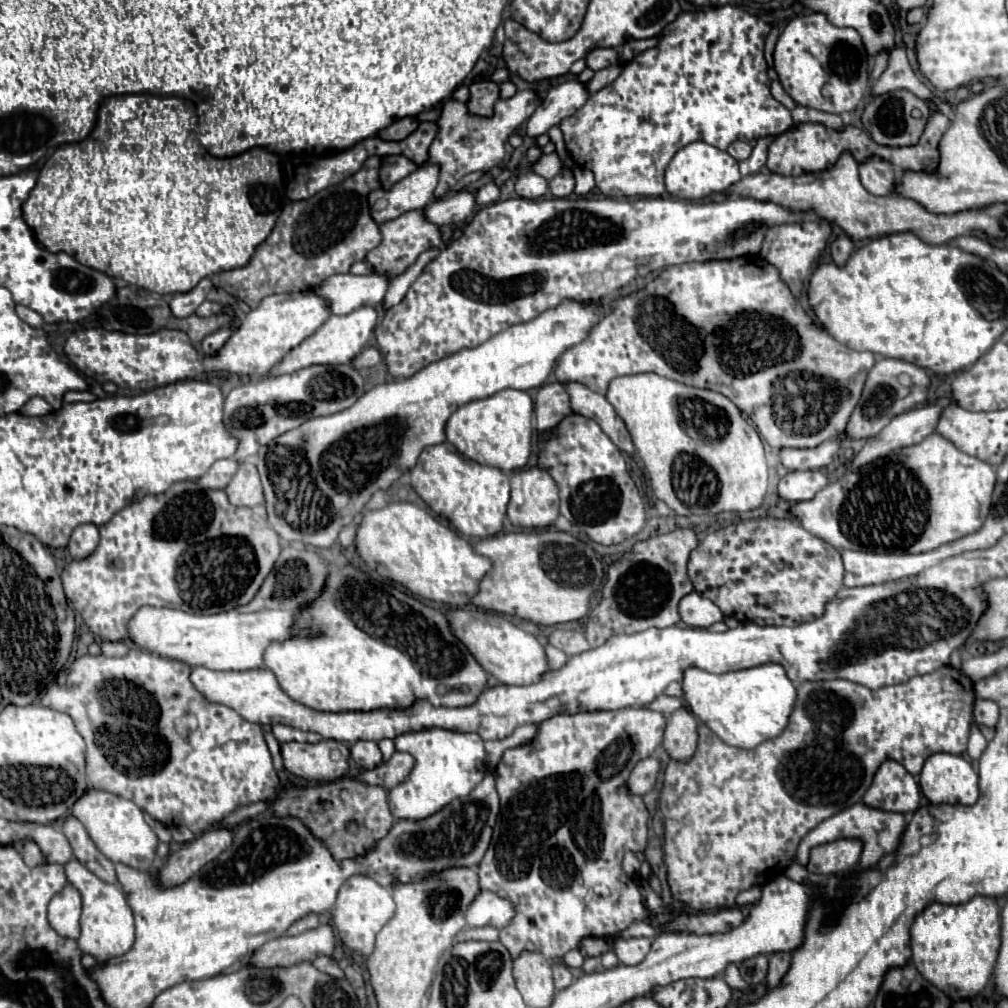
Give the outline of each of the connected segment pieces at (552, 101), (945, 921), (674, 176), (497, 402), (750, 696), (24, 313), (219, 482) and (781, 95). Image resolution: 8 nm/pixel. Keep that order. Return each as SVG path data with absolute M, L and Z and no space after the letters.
M570 79L566 83L560 83L552 87L544 99L544 103L534 111L534 115L528 119L528 135L538 137L546 133L552 125L558 125L562 119L574 115L586 101L590 93L586 83L578 79Z
M976 895L962 905L928 905L910 927L912 963L950 999L972 999L988 983L1000 949L1000 909L992 897Z
M694 141L686 147L682 147L670 161L666 169L666 191L672 193L678 199L702 199L710 193L726 191L732 183L740 181L738 161L730 157L726 151L708 145L704 141Z
M502 389L486 399L462 405L446 423L448 441L468 459L502 471L522 469L532 453L534 403L526 391Z
M766 663L724 675L706 673L692 667L682 679L688 707L704 725L708 725L724 743L740 749L754 749L762 741L778 737L796 703L796 687L786 677L780 663Z
M18 305L16 311L18 311L18 315L20 315L22 321L30 323L32 327L42 327L44 321L42 321L42 317L40 317L36 311L32 311L32 309L28 309L28 307L22 307L22 305Z
M220 459L208 469L206 475L202 475L198 479L198 485L206 487L206 489L224 489L230 483L230 479L236 473L236 469L238 469L238 461Z
M772 81L772 97L776 99L776 101L780 101L786 109L794 109L796 107L796 103L794 103L794 99L782 89L782 85L780 85L780 81Z

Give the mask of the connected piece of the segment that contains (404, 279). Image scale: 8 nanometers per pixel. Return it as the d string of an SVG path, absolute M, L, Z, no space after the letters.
M440 249L424 251L424 253L418 257L418 261L416 261L406 273L402 273L402 275L398 275L398 277L394 277L394 279L390 281L390 287L388 287L386 297L384 297L384 309L390 309L390 307L398 305L398 303L404 299L408 287L418 279L418 275L420 275L422 269L426 267L426 263L428 263L430 259L434 259L438 253L440 253Z

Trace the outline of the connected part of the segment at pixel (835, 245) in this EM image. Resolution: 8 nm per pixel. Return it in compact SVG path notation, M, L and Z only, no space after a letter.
M838 235L838 237L830 243L832 259L834 259L838 265L842 265L842 263L850 257L852 249L854 249L854 241L852 241L852 237L848 237L848 235Z

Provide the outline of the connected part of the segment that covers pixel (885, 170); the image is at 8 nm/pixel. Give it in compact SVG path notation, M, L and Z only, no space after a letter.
M868 157L860 163L860 181L872 195L888 195L894 191L894 169L882 157Z

